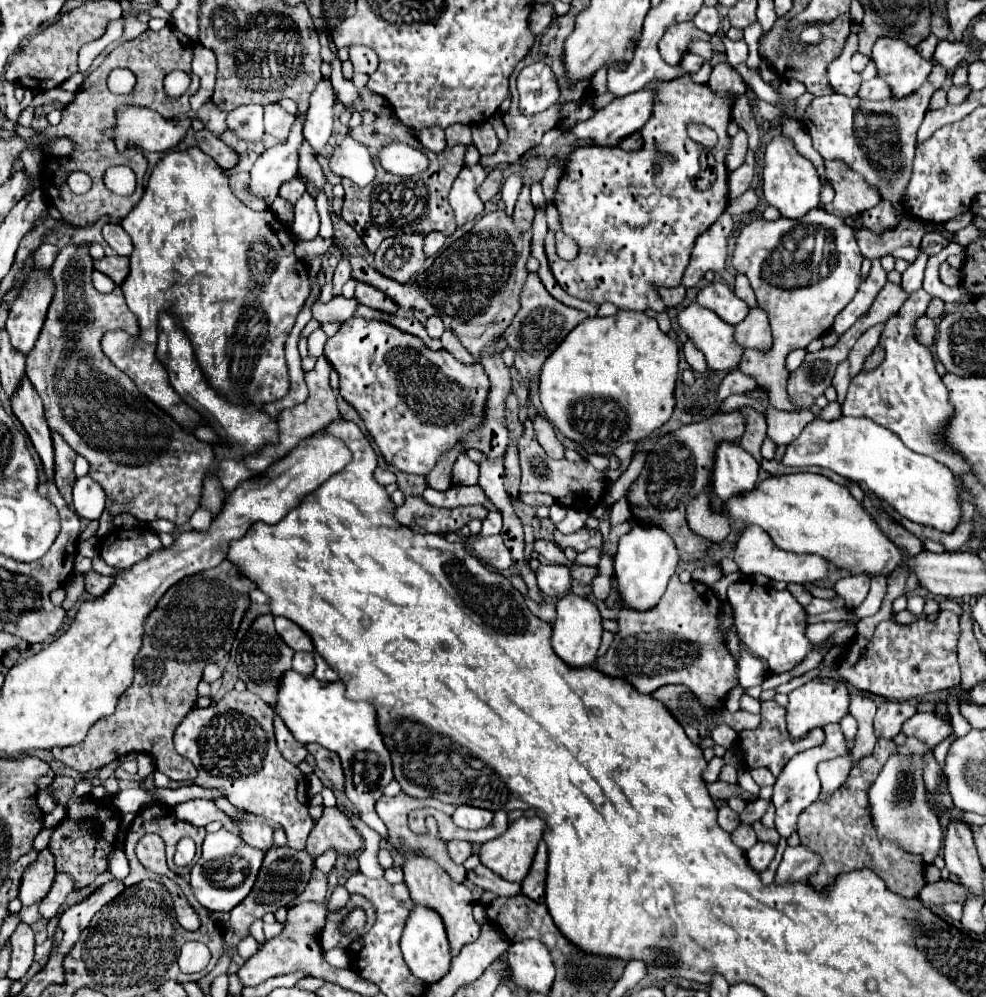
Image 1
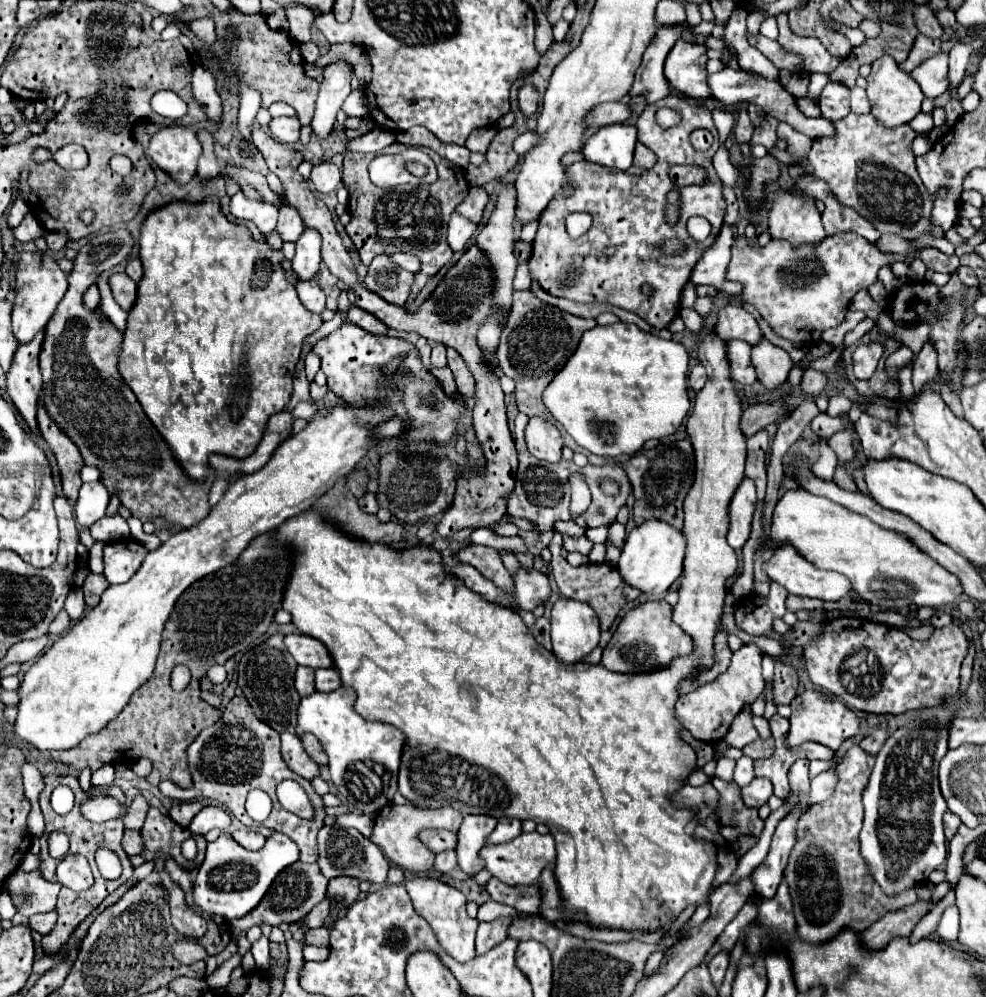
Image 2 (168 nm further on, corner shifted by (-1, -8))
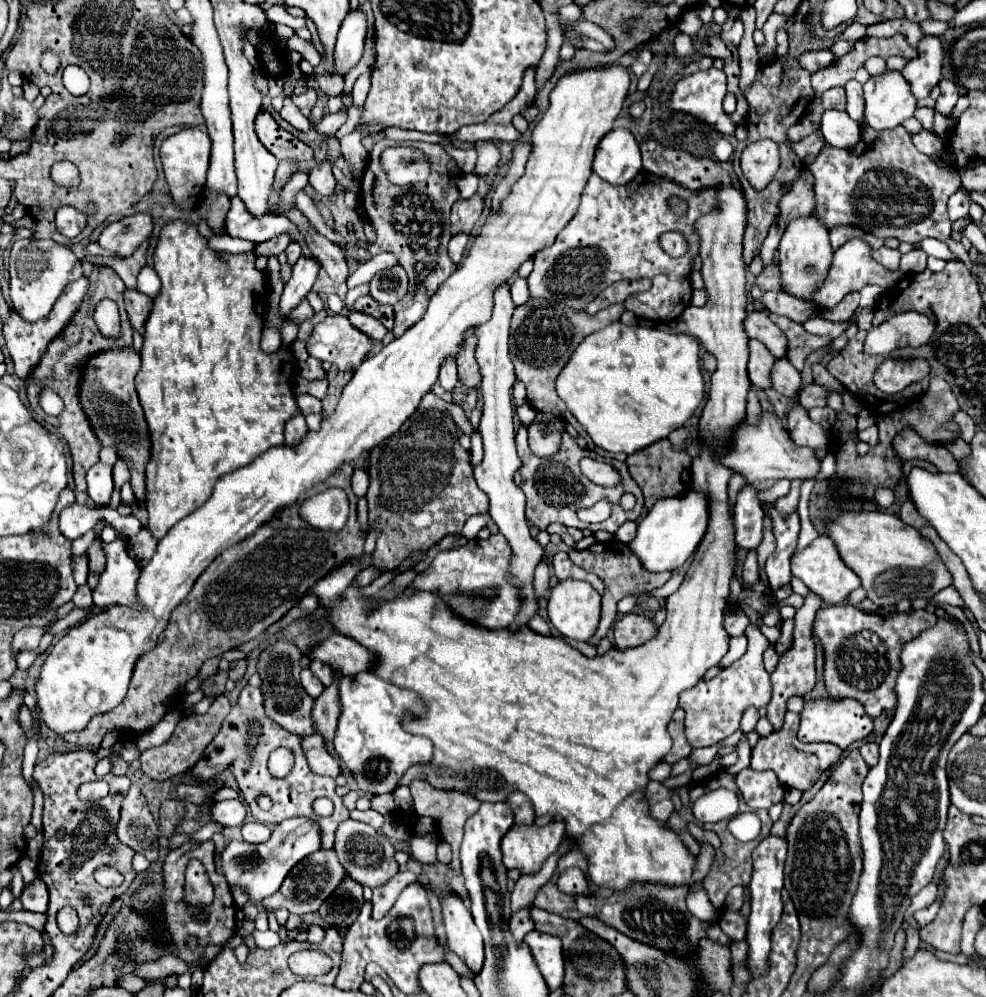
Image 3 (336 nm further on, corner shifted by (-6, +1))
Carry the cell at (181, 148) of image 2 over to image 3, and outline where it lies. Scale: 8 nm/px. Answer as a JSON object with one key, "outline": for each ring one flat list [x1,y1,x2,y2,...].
{"outline":[[182,129,180,133,168,137,160,147,160,159,166,173,166,181,170,185,170,195,180,209,194,209,196,199,202,195,206,173,208,173,208,159,210,159,210,137,202,129]]}

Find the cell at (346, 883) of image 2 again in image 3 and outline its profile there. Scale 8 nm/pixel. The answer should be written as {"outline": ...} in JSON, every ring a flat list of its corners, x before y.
{"outline":[[344,879,344,883,340,883,340,887,322,903,318,913,326,925,346,931,356,921,362,905,364,897,360,883]]}

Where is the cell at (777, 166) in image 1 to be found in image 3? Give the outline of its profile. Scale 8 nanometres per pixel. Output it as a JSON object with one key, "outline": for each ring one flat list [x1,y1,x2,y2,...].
{"outline":[[810,215,808,219,796,219,788,225,780,247,778,247,778,267,782,273,782,287,788,295,800,299,800,301,810,301,812,295,822,287,828,269,832,265,832,247,828,239,828,231,816,223,816,217]]}

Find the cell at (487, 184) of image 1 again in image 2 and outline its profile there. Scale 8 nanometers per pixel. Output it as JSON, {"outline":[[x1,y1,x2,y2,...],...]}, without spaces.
{"outline":[[471,186,467,198,465,198,455,210,457,210,459,214,467,216,469,220,473,220,475,224,479,224,483,212,485,212,487,202,489,202,489,194,485,192,485,188,483,188,483,186]]}

